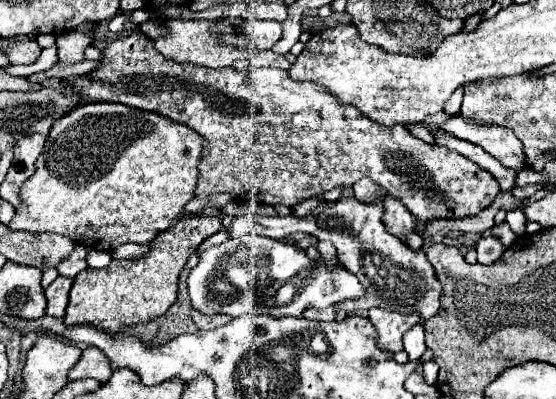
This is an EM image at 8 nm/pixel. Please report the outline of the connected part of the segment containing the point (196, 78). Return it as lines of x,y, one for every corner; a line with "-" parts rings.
141,31
107,43
99,67
87,75
73,77
73,83
69,83
67,89
71,89
71,95
77,93
81,97
79,103
123,103
155,111
195,129
207,141
205,155
199,163
197,197
225,191
235,199
259,199
267,205
295,207
323,191
335,187
349,189
357,179
369,177
385,193
397,197
419,221
431,221
435,217
455,219
477,215
481,209
489,207
501,191
495,177
467,157
449,151
447,147
429,145
411,135
403,125
393,125
391,129
377,121
369,121
369,117
357,113
353,105
333,101
333,95
329,95
327,89
321,89
321,85
293,81
287,71
273,67
237,71
235,67
209,69
177,63
163,57
155,49
155,41

